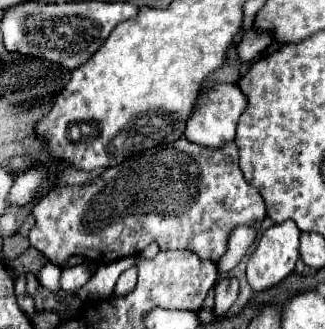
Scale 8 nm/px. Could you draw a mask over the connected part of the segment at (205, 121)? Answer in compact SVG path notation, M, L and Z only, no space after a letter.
M215 83L209 89L205 89L203 93L199 93L197 103L193 105L193 111L187 119L185 137L191 139L193 143L199 143L199 145L205 145L205 147L221 147L223 143L227 143L235 137L237 121L239 121L245 107L247 107L247 99L237 85Z

